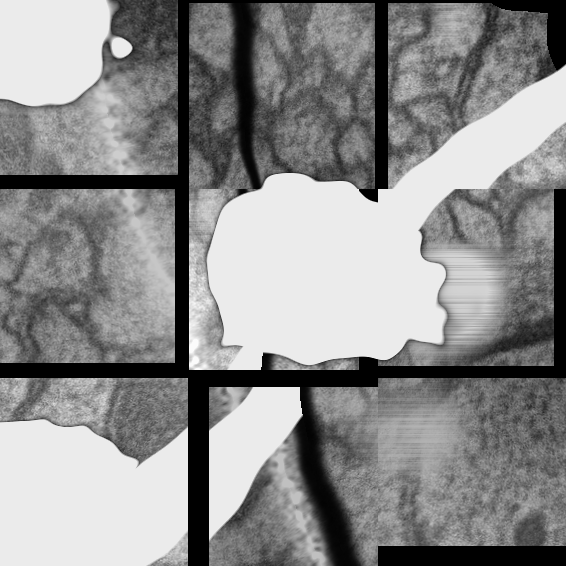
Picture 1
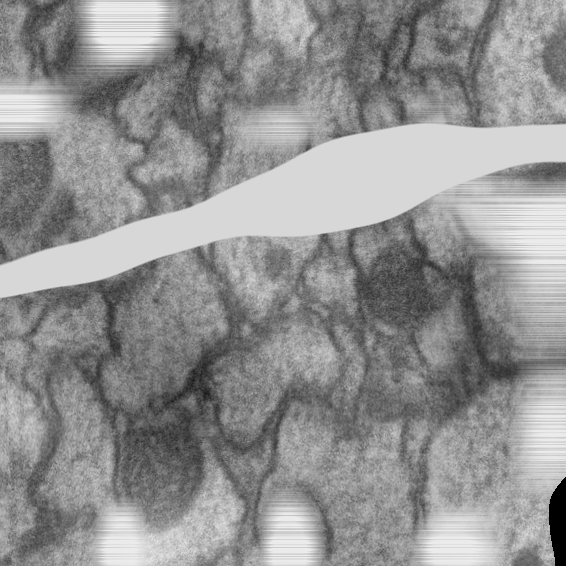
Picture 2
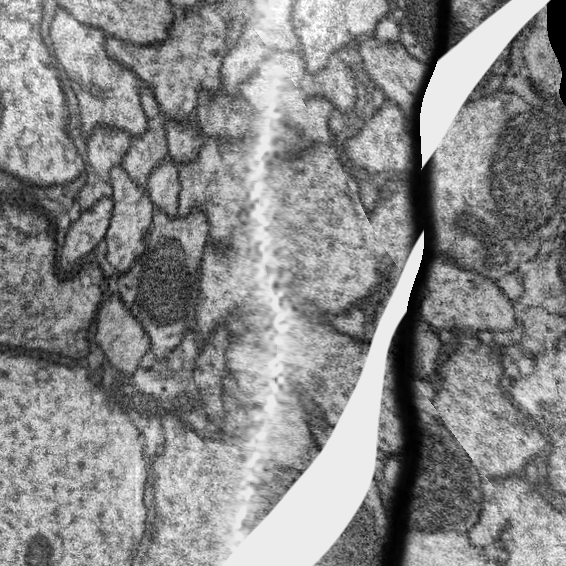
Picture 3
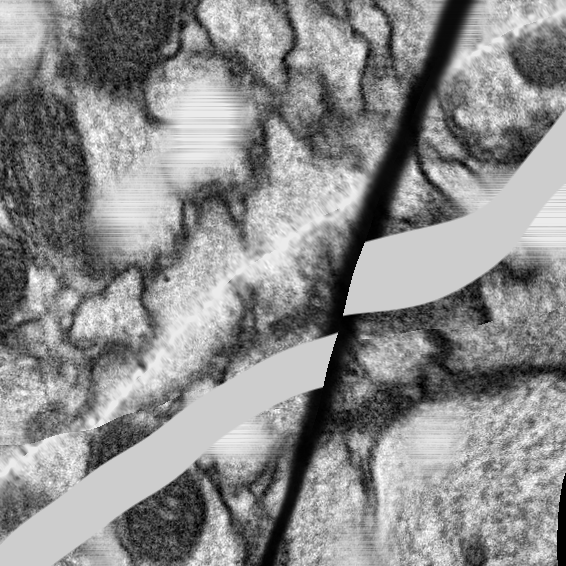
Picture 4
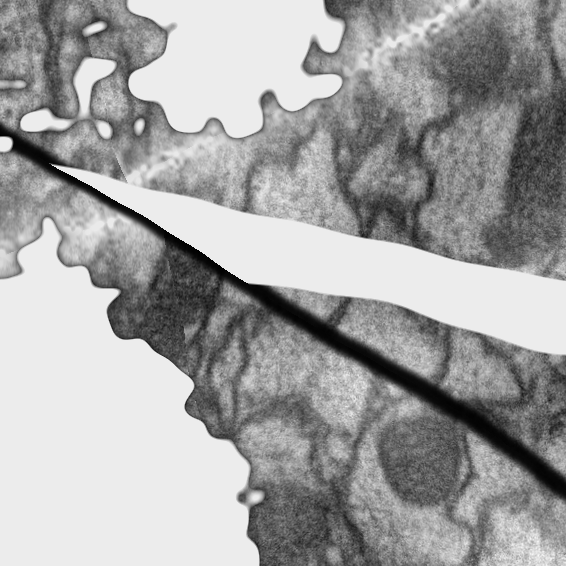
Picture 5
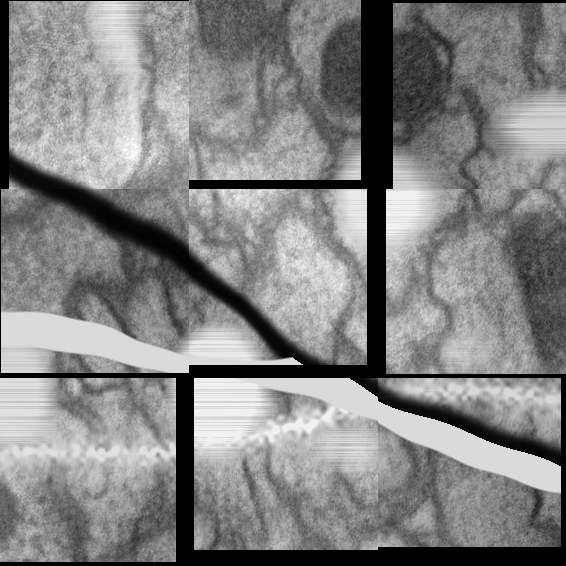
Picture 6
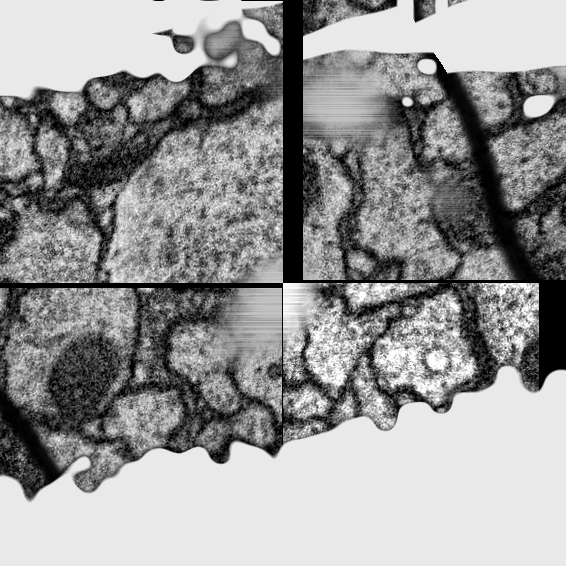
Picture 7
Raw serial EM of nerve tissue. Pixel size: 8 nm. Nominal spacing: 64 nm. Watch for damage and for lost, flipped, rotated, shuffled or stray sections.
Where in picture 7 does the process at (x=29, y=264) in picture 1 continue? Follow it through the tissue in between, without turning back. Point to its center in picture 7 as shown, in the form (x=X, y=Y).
(x=410, y=74)

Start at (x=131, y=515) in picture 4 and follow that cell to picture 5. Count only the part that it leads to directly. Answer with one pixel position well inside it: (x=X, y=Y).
(x=410, y=462)

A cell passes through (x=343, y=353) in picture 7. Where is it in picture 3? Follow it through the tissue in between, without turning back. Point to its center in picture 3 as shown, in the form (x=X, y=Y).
(x=179, y=71)

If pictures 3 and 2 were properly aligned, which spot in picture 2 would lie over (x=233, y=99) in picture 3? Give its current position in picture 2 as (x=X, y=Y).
(x=325, y=36)

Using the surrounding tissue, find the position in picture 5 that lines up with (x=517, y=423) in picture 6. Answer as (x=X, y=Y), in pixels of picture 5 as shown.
(x=534, y=39)

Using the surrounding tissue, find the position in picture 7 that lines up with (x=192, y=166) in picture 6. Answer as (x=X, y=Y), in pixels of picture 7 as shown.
(x=49, y=166)

